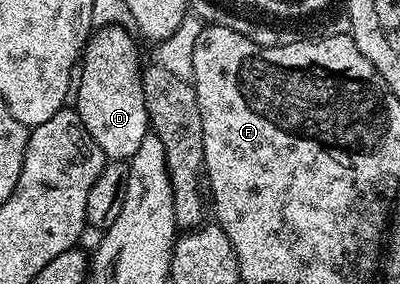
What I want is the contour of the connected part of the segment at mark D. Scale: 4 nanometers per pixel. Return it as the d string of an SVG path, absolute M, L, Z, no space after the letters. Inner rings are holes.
M122 25L113 27L99 27L90 36L86 50L80 56L80 70L76 75L76 110L84 129L100 145L100 149L110 161L129 161L140 149L140 141L151 130L150 118L144 105L144 89L142 88L142 72L144 63L138 60L138 47L132 36Z

